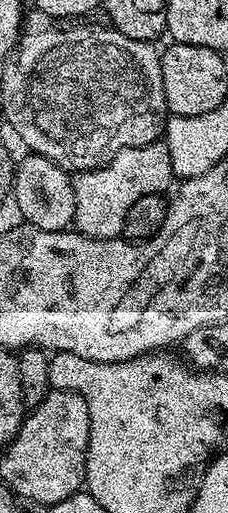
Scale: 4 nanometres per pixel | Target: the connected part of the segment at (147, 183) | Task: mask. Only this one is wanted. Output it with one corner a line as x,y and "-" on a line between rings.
162,142
138,146
137,148
127,148
112,157
109,164
104,164
101,168
91,168
88,172
77,172
72,176
74,186
74,221
75,231
81,232
84,236
89,236
92,240
114,240
121,235
123,222
126,214
129,213
130,206
146,195
158,195
167,193
167,188
171,189
174,184
172,167
170,166
170,150

